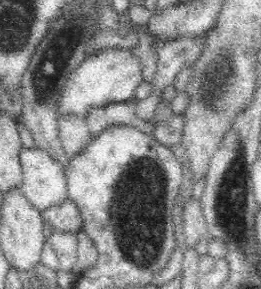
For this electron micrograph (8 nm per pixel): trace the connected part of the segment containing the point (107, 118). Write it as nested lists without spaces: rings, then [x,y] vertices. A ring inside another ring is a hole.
[[[130,102],[111,103],[102,107],[91,107],[85,117],[91,135],[96,137],[110,127],[124,127],[130,125],[140,129],[143,133],[150,133],[150,123],[141,120],[135,112],[136,106]]]

